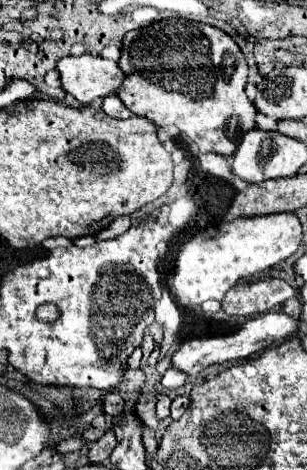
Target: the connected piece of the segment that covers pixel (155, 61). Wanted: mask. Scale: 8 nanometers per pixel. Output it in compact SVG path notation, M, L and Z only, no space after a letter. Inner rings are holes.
M163 19L149 27L129 31L123 39L119 67L125 71L125 81L117 89L121 103L131 113L153 121L157 127L175 125L199 147L199 151L213 151L229 157L235 153L241 137L255 127L257 109L245 95L247 61L237 43L217 27L187 19Z

